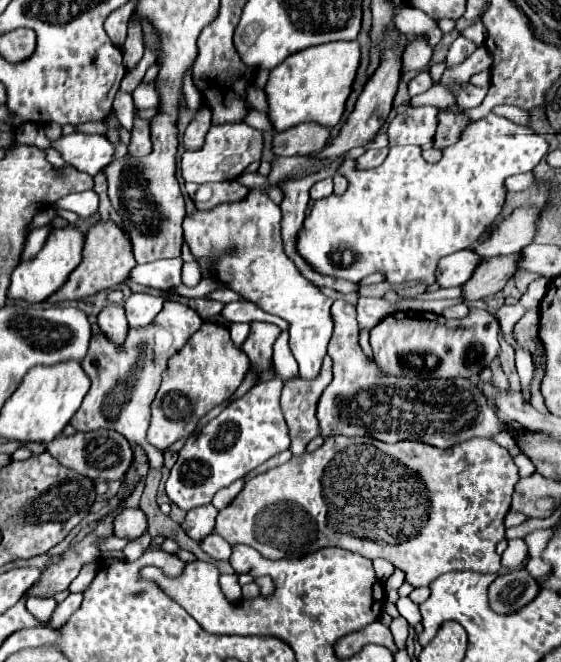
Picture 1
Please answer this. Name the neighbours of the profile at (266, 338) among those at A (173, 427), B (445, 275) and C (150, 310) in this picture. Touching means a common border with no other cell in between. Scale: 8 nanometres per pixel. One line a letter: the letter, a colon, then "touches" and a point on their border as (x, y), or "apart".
A: touches (246, 355)
B: apart
C: apart

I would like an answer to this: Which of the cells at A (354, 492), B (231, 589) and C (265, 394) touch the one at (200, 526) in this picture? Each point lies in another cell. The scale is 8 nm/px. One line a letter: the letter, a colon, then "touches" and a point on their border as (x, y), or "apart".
A: touches (215, 520)
B: apart
C: touches (200, 505)

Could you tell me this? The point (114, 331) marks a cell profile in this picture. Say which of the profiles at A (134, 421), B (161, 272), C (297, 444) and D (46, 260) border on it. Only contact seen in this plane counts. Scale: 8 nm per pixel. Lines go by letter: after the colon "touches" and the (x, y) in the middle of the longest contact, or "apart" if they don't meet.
A: touches (112, 339)
B: apart
C: apart
D: apart

